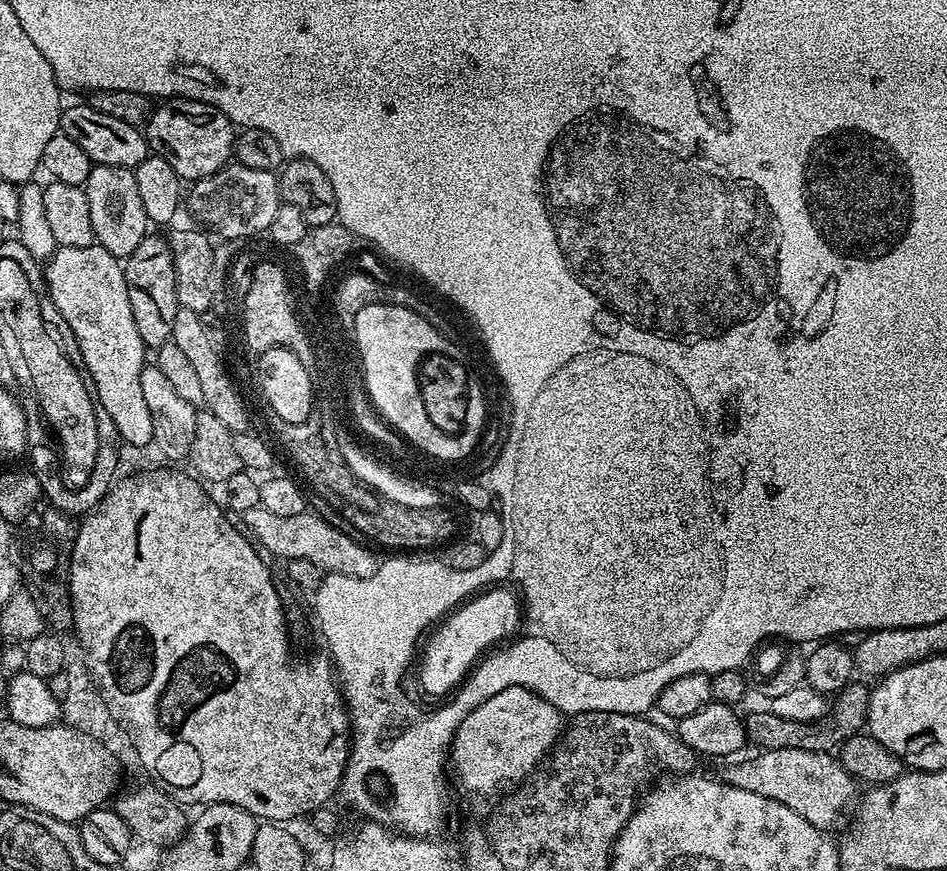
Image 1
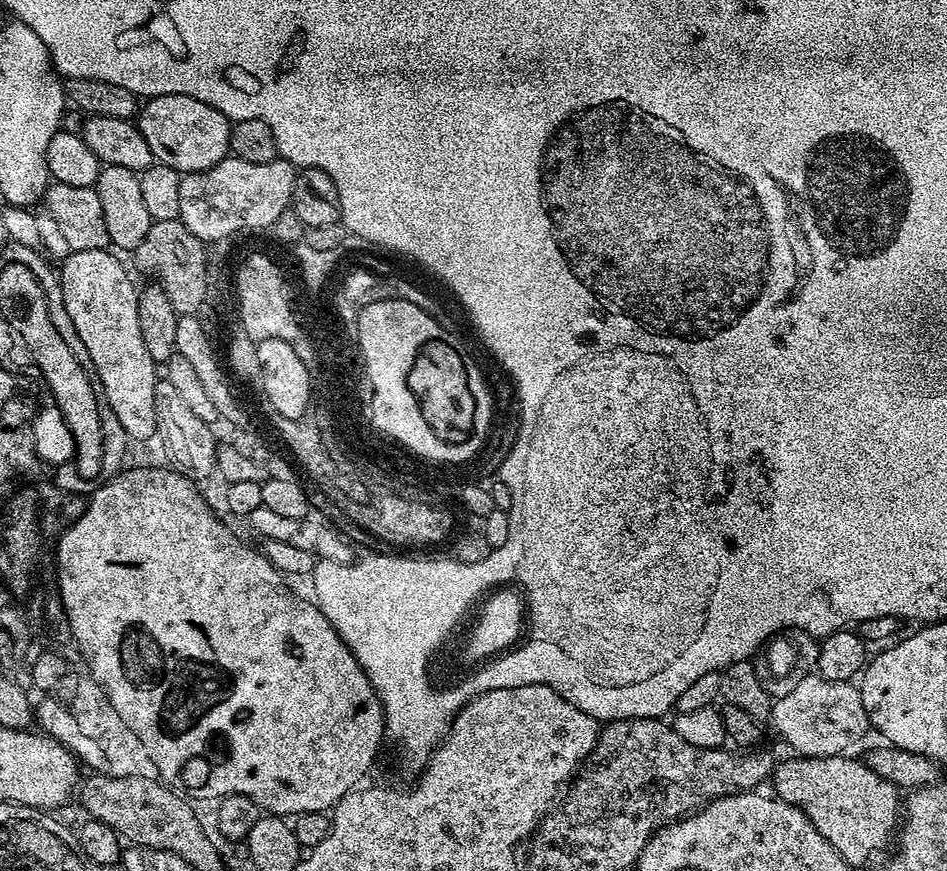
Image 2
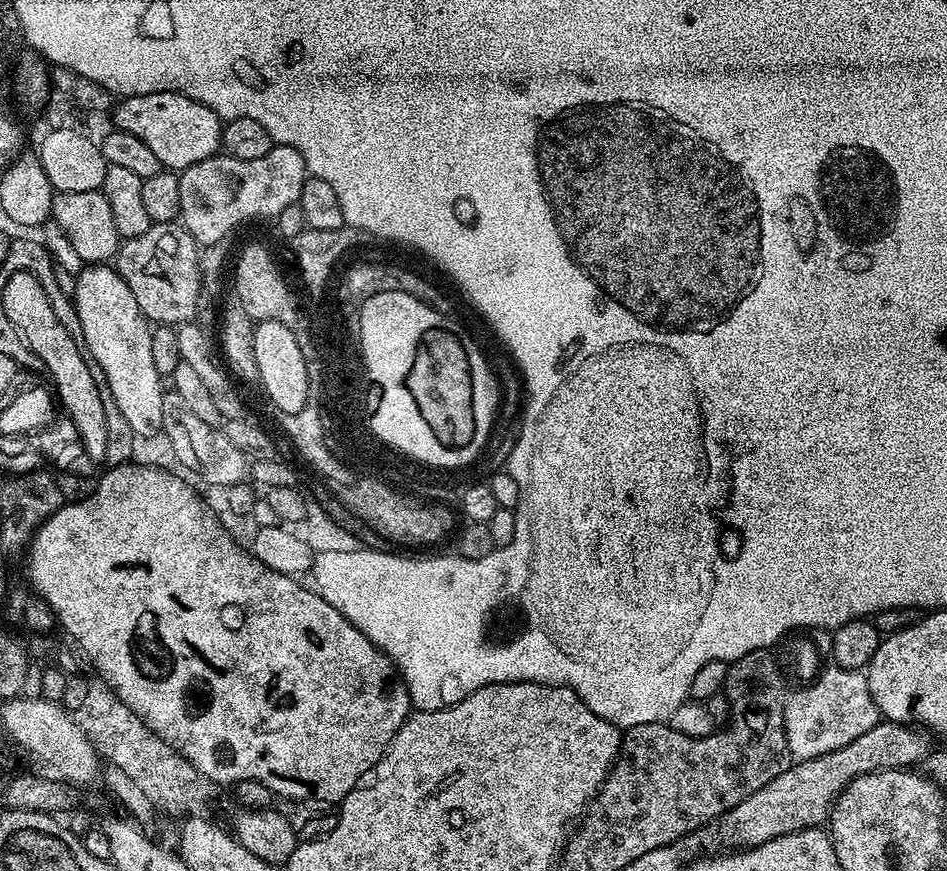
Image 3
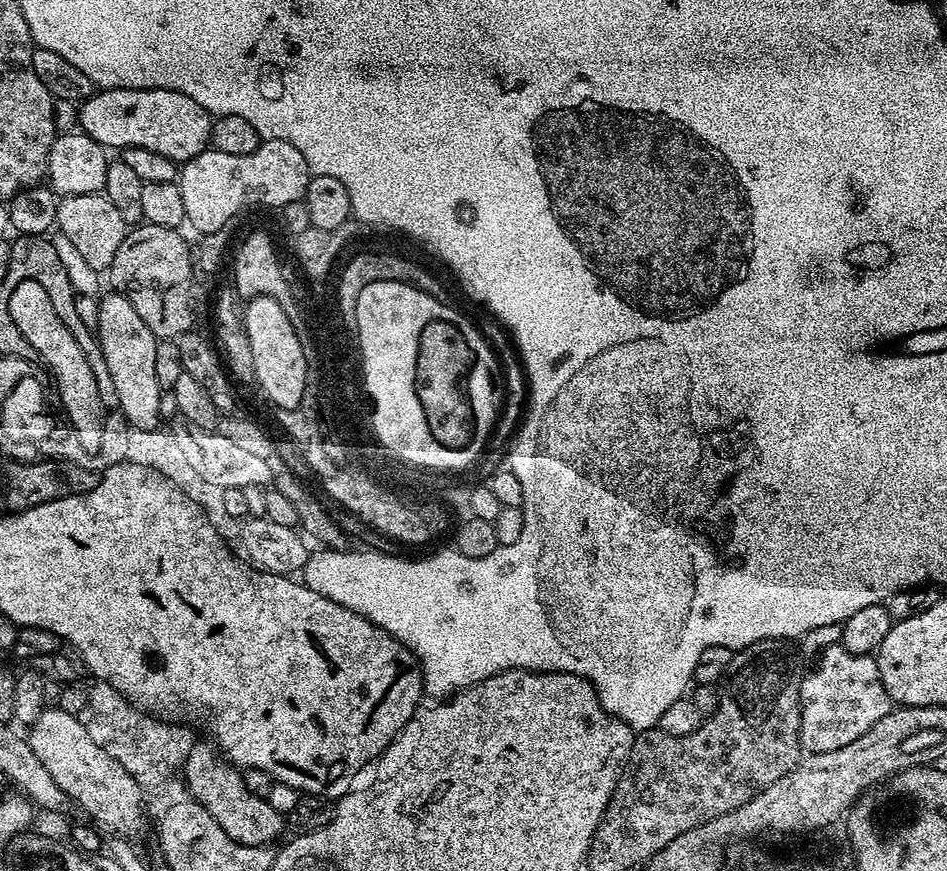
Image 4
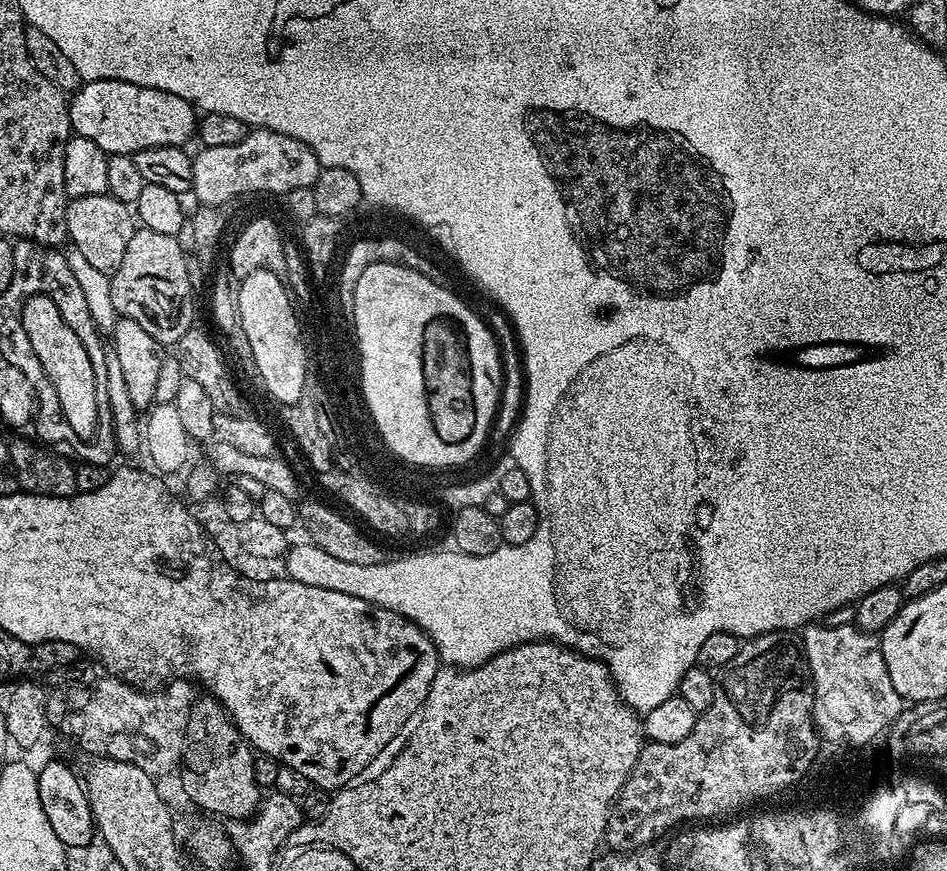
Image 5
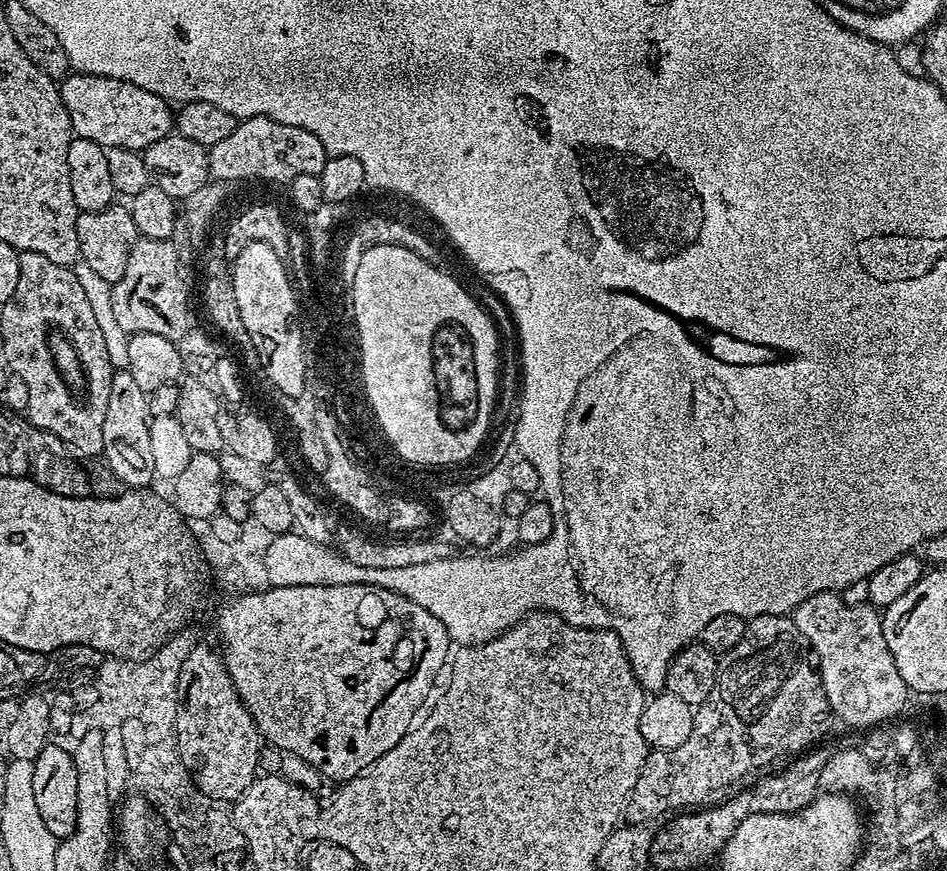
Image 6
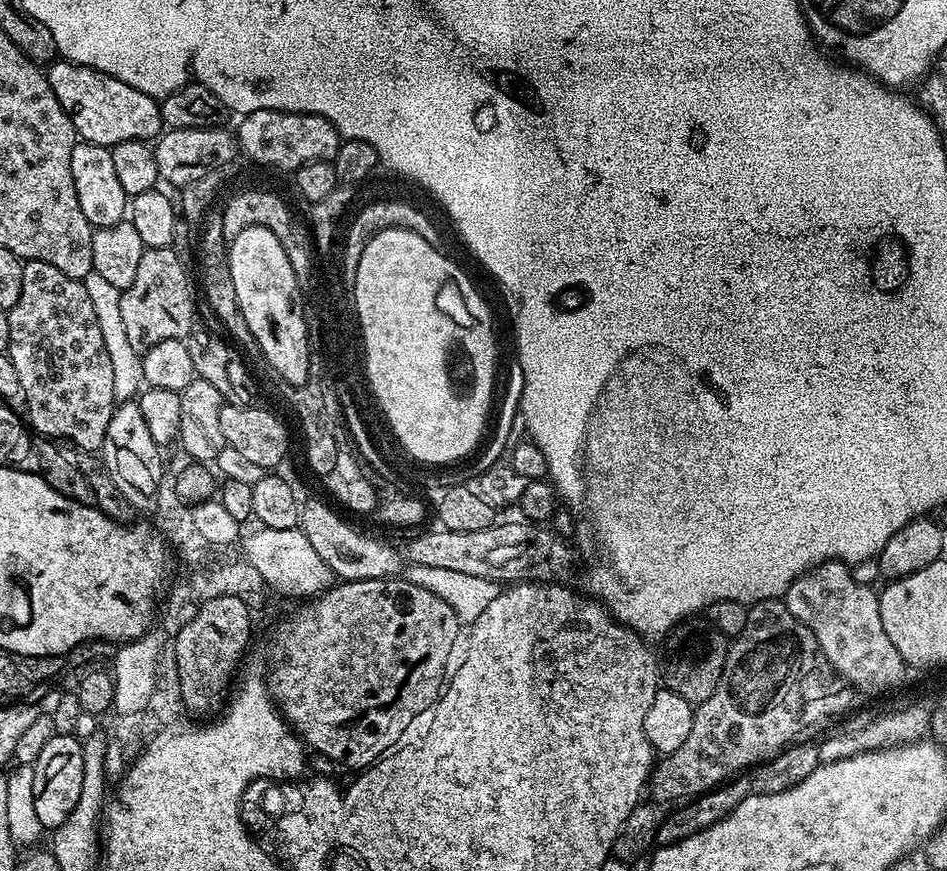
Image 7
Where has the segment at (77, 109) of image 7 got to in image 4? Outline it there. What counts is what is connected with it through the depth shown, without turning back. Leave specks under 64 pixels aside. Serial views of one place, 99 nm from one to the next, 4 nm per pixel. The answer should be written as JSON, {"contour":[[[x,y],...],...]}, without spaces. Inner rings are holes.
{"contour":[[[102,88],[93,91],[79,108],[79,131],[92,136],[108,150],[154,150],[162,158],[183,162],[202,154],[212,142],[213,117],[194,98],[186,98],[186,94],[174,90]]]}

